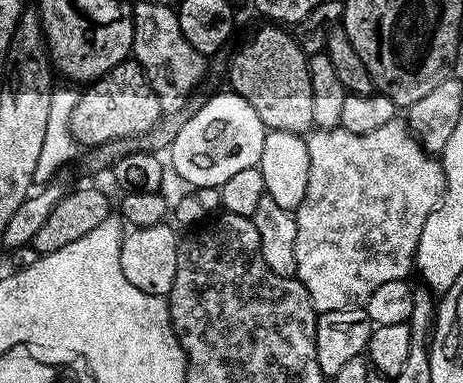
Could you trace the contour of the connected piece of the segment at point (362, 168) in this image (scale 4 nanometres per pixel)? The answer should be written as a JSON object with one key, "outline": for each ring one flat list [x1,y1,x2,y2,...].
{"outline":[[394,120,391,124,383,124,383,128,375,128,375,132,363,132,356,134,343,129,335,130,318,130,314,129,307,138,307,152,311,156,311,176,307,176,307,196,303,196,303,204,299,204,299,208,295,212,297,219,297,231,295,232,295,264,297,265,297,273,295,277,307,288,307,292,313,301,314,310,326,314,327,312,335,312,336,310,352,310,360,307,371,296,371,292,375,292,375,288,379,288,383,284,388,284,391,280,405,280,410,276,409,269,412,271,415,266,415,259,417,257,417,245,419,244,419,236,423,236,423,224,427,224,427,216,431,216,431,212,438,209,441,204,442,197,445,192,445,170,441,167,440,161,434,155,428,152,417,143,417,137,409,131,408,125,404,121]]}

